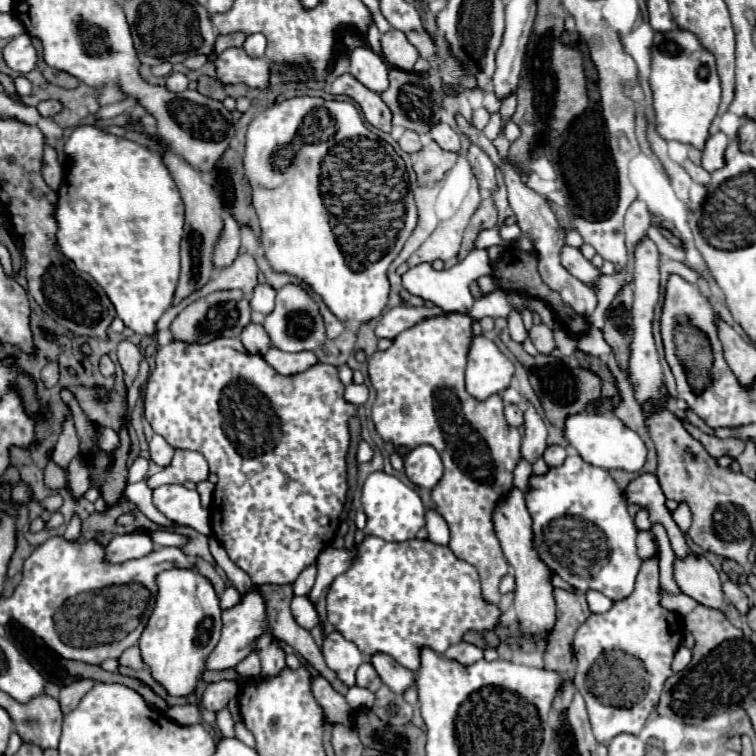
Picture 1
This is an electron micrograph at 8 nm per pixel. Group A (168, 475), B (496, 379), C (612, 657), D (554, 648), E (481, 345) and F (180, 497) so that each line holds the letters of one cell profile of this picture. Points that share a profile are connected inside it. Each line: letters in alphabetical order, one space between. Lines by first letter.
A
B E
C
D
F

